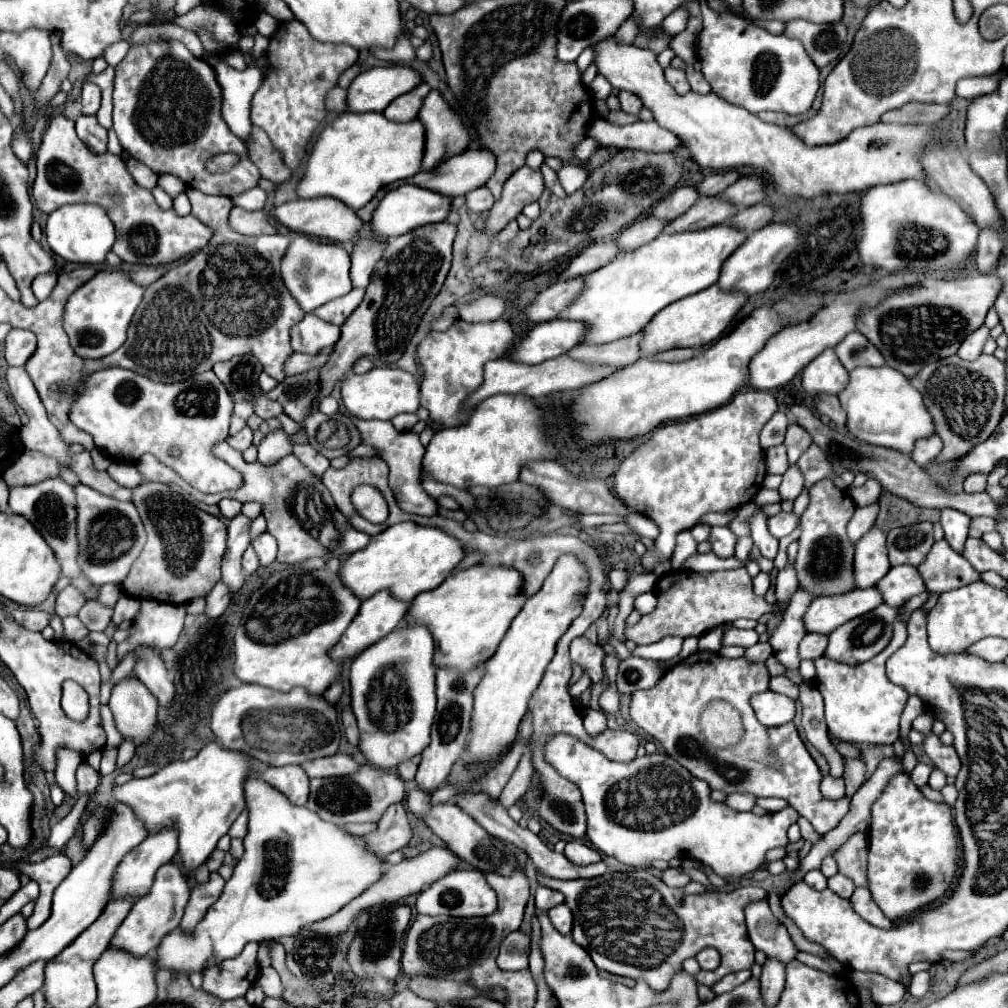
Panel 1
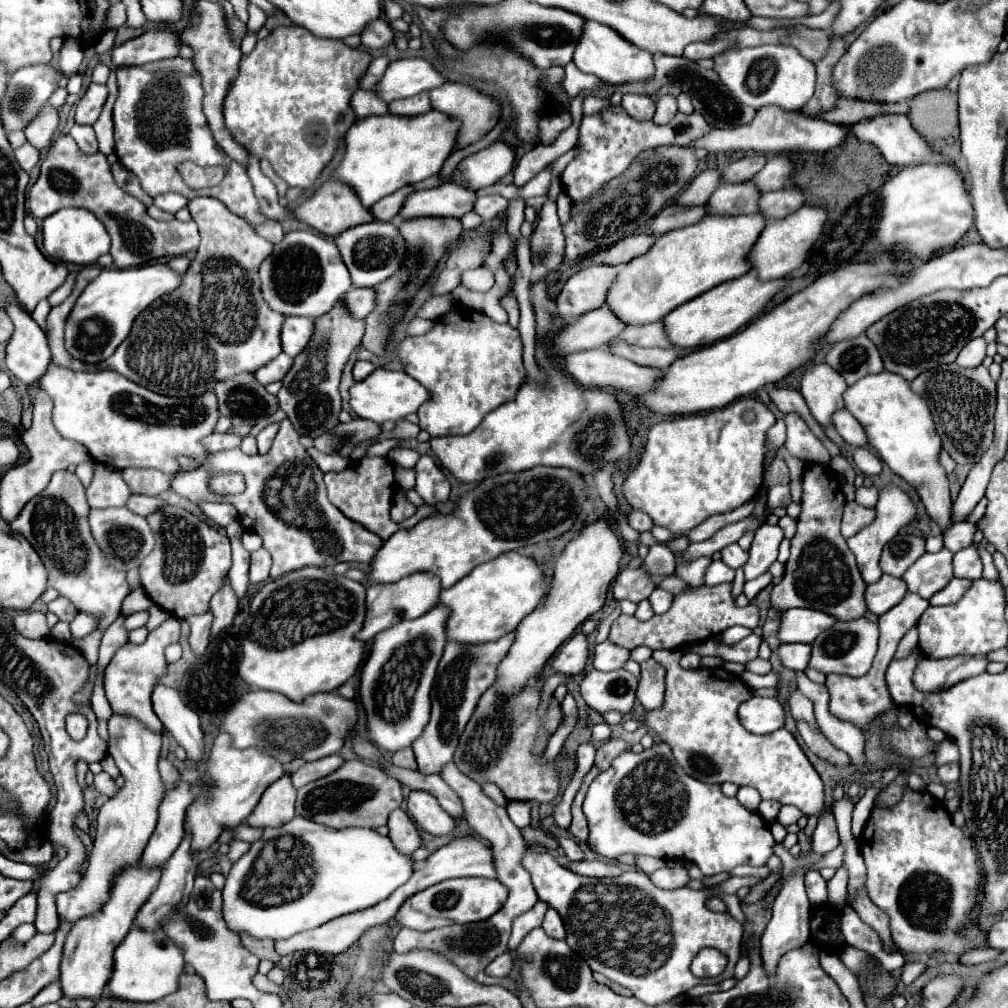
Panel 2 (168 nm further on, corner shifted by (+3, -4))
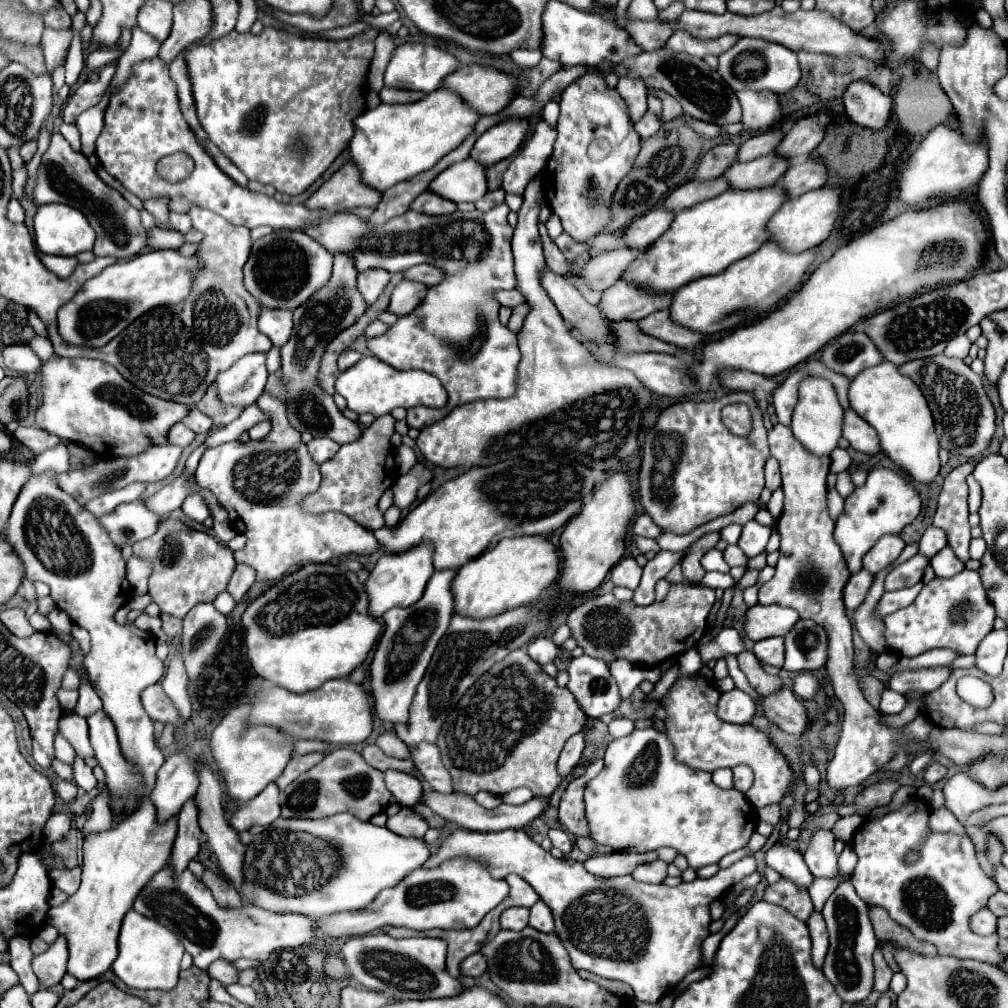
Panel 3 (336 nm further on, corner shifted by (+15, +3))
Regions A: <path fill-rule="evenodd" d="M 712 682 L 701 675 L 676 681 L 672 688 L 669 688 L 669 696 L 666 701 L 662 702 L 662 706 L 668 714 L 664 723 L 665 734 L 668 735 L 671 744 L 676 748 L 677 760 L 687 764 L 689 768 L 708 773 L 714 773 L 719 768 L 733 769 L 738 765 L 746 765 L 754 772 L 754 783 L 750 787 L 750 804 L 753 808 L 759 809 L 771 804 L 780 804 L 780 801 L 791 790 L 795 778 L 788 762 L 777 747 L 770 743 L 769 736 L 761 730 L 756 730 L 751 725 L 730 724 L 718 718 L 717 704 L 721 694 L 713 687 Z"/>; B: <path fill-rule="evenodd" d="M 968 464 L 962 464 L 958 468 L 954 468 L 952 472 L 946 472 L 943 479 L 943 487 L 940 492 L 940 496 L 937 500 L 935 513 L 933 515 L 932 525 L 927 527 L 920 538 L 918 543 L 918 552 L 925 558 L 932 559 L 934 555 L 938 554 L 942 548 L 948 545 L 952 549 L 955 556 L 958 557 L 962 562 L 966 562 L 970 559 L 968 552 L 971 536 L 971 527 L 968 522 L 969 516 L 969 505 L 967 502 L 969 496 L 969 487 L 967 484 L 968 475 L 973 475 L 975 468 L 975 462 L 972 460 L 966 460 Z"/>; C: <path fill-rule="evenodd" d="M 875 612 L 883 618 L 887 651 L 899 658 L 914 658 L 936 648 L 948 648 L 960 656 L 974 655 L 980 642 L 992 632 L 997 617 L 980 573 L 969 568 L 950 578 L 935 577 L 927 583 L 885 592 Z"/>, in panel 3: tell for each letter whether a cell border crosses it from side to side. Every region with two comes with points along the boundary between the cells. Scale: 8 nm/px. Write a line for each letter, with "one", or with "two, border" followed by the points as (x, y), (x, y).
A: one
B: two, border (932, 525), (939, 527), (945, 534), (947, 544)
C: two, border (923, 583), (921, 589), (910, 603), (882, 617)

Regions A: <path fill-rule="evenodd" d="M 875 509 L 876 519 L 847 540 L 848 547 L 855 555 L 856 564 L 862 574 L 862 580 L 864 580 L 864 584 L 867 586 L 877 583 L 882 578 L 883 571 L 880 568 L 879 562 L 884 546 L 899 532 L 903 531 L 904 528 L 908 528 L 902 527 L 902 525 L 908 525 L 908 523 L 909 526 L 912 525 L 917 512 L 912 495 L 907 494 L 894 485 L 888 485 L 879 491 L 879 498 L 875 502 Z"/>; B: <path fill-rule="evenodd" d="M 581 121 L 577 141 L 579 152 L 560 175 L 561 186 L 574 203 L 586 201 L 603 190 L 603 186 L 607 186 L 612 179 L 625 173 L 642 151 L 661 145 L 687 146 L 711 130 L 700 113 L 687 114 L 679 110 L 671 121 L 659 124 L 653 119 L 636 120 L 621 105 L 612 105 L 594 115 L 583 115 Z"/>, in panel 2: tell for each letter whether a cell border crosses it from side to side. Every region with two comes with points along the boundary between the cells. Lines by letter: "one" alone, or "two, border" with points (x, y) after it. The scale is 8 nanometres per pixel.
A: one
B: one

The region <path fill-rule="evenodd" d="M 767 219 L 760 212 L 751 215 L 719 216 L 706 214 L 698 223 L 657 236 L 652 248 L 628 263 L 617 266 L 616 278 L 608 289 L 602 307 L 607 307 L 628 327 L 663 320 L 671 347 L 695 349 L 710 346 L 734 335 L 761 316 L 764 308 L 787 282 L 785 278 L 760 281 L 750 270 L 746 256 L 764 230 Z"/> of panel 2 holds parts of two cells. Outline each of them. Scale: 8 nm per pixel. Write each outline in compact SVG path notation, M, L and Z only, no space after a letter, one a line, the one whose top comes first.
M760 212L751 215L719 216L706 214L698 223L657 236L652 248L628 263L617 266L616 278L608 289L602 307L607 307L628 327L663 320L670 311L717 287L725 281L742 277L750 270L746 256L764 230L767 219Z
M748 270L742 277L720 283L710 291L676 307L663 318L663 326L671 347L697 350L734 335L747 323L761 316L766 304L776 298L785 284L785 278L760 281L755 271Z

